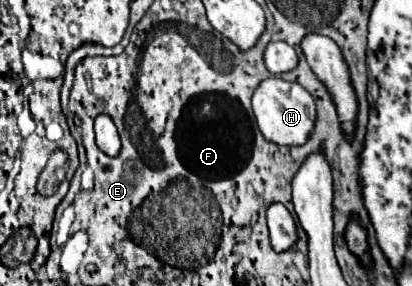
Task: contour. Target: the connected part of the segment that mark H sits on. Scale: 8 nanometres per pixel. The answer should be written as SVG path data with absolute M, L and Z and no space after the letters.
M271 76L261 80L261 84L253 92L253 112L257 118L257 126L261 134L275 144L283 146L301 146L313 130L315 124L315 102L311 94L297 82L283 80L279 76Z

